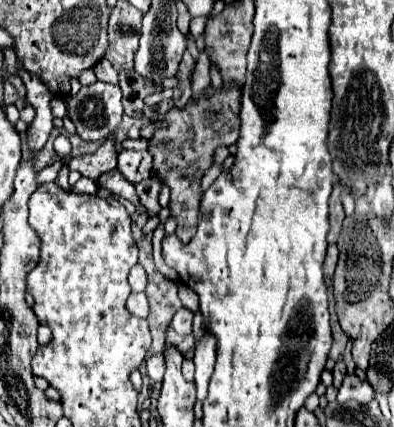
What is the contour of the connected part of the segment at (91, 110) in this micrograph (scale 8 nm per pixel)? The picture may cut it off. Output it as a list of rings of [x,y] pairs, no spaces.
[[[97,81],[81,87],[75,97],[63,97],[69,107],[69,117],[77,127],[77,135],[85,141],[103,141],[121,123],[123,93],[119,85]]]

